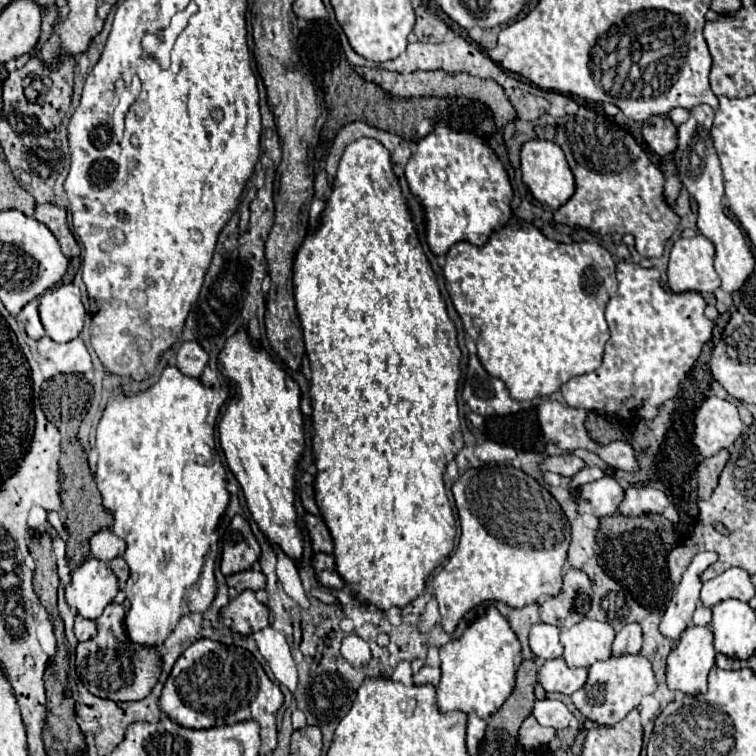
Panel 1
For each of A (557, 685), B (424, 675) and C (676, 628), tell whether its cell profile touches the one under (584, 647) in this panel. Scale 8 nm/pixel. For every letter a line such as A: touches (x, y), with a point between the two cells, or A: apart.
A: touches (572, 667)
B: apart
C: apart

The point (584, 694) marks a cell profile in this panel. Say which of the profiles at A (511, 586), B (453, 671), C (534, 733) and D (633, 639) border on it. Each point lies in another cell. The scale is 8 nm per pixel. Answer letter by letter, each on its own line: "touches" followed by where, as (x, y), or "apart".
A: apart
B: apart
C: apart
D: touches (626, 653)

